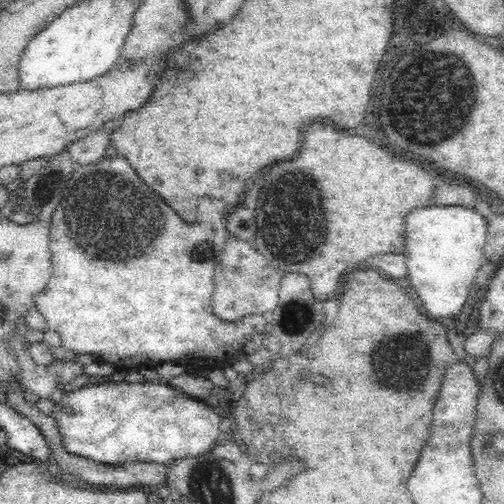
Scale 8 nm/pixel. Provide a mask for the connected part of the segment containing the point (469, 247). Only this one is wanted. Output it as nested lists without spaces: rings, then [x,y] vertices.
[[[430,204],[406,218],[407,272],[426,310],[434,316],[458,316],[470,299],[474,278],[488,263],[485,257],[486,220],[474,208]]]

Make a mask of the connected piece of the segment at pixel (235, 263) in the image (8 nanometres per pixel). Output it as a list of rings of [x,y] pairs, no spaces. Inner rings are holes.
[[[226,242],[219,257],[213,274],[212,314],[224,321],[235,321],[252,314],[269,315],[278,302],[283,274],[276,274],[275,268],[257,250],[242,242]]]

